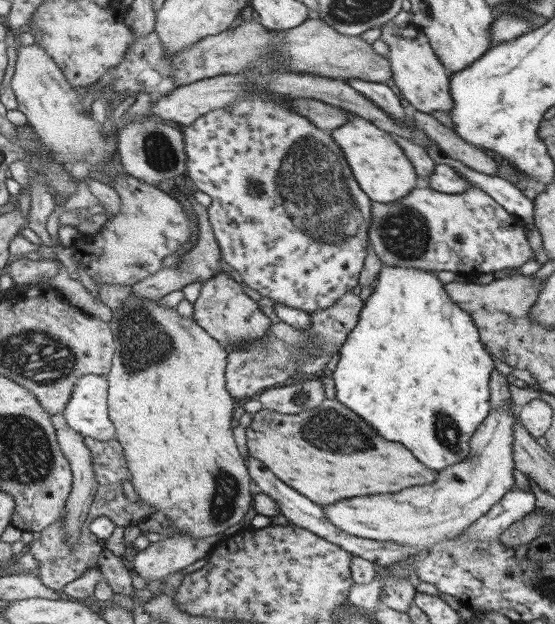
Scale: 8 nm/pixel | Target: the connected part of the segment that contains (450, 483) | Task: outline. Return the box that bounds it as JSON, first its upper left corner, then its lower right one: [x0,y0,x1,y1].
[325,404,514,547]

